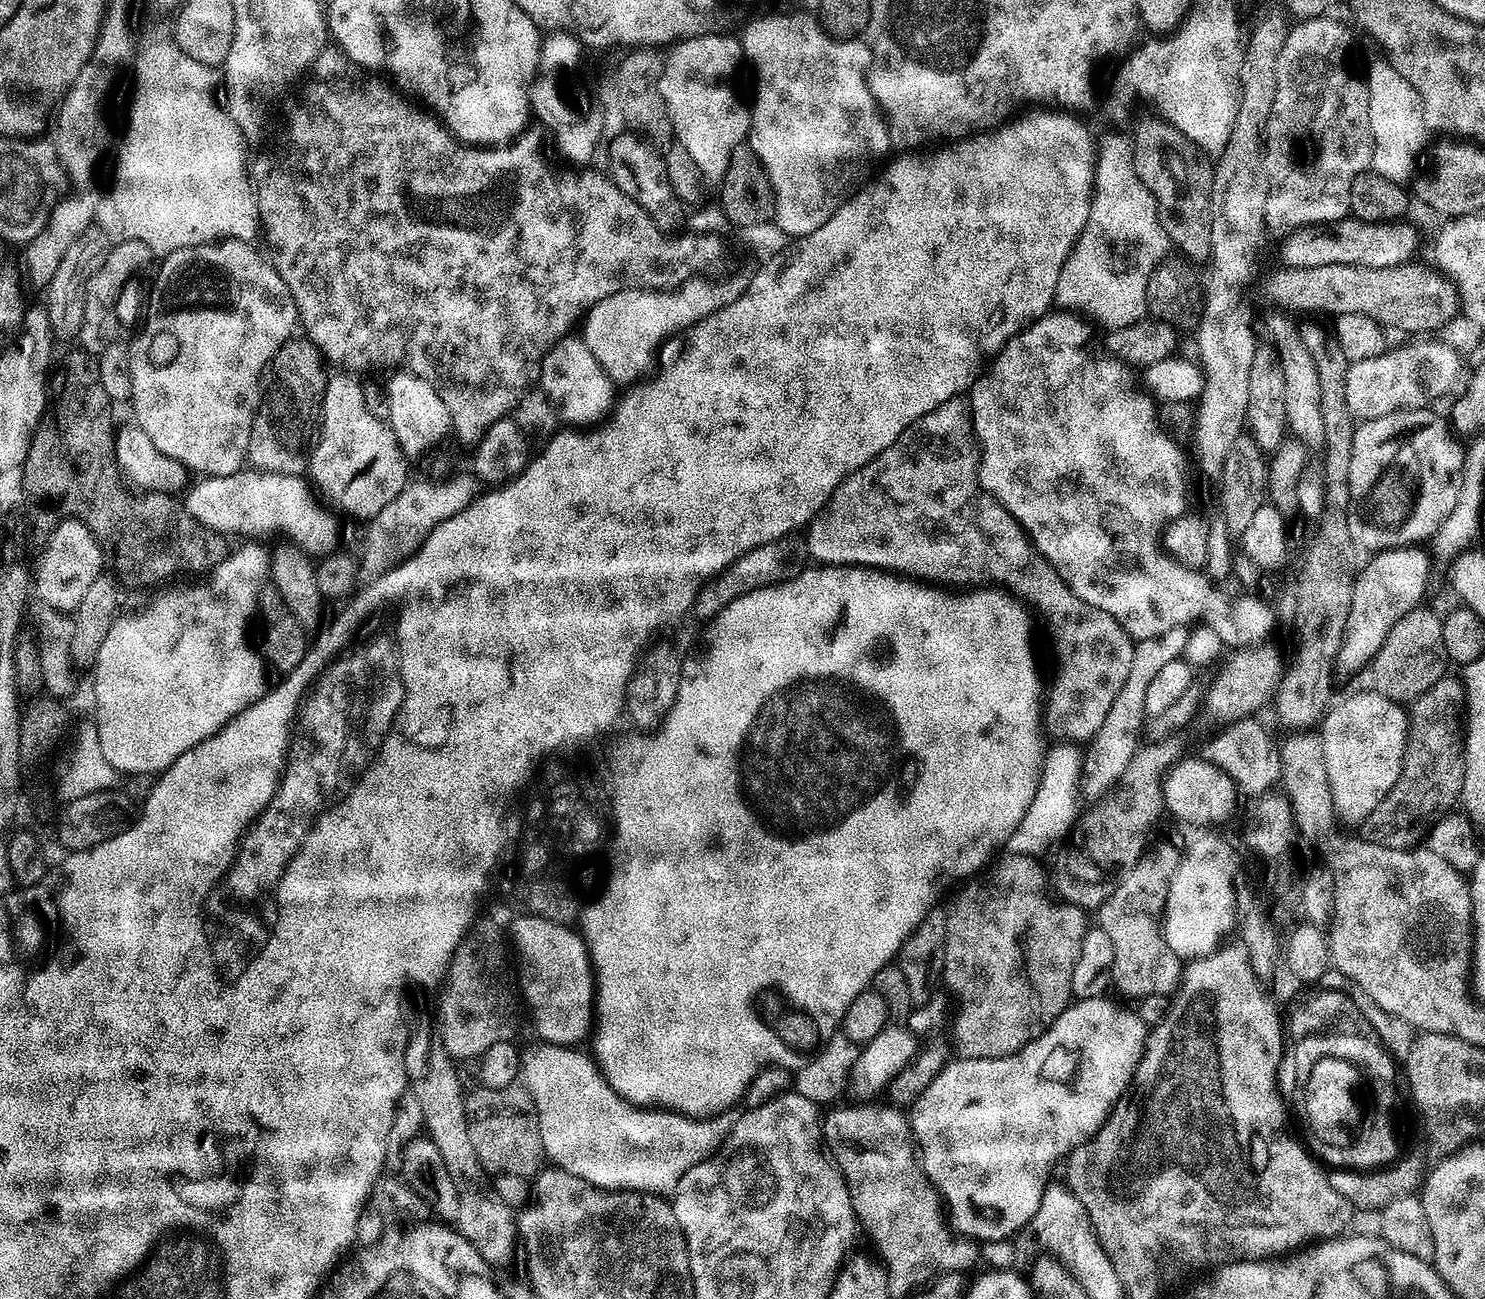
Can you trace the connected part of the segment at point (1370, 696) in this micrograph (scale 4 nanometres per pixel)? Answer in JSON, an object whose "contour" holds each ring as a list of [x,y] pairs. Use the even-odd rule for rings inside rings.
{"contour":[[[1371,690],[1356,692],[1353,696],[1346,697],[1341,704],[1335,704],[1325,711],[1318,724],[1318,735],[1322,742],[1322,762],[1326,770],[1332,809],[1339,823],[1359,826],[1376,809],[1378,802],[1382,802],[1382,798],[1390,794],[1390,790],[1404,771],[1409,713],[1401,705]]]}

